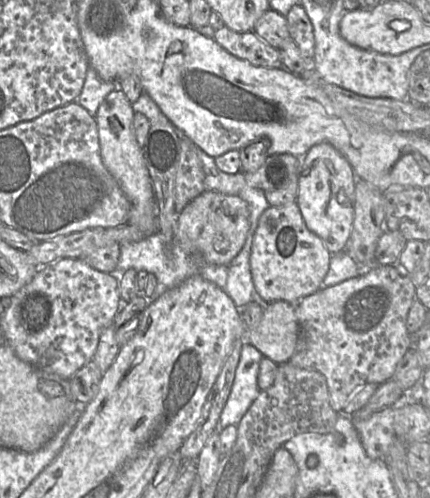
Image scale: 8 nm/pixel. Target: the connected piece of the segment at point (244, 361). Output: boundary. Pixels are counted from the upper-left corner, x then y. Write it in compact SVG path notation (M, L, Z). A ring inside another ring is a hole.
M244 341L234 382L220 415L220 429L230 425L237 426L253 401L258 397L261 390L258 387L257 378L262 358L263 355L256 347Z

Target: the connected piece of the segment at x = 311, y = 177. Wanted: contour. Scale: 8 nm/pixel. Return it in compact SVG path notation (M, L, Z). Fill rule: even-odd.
M322 142L301 158L296 203L307 228L316 234L333 255L346 251L354 221L356 174L334 146Z

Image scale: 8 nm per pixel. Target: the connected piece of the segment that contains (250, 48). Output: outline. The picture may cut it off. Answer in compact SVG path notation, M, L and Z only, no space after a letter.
M223 26L215 31L213 39L230 54L254 66L282 68L279 50L260 39L254 31L239 33Z

